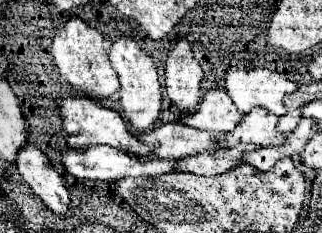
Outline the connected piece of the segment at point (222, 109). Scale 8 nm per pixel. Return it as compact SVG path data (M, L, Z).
M215 89L207 91L197 111L183 117L181 123L209 133L229 133L241 123L241 119L243 115L231 103L229 95L223 89Z

